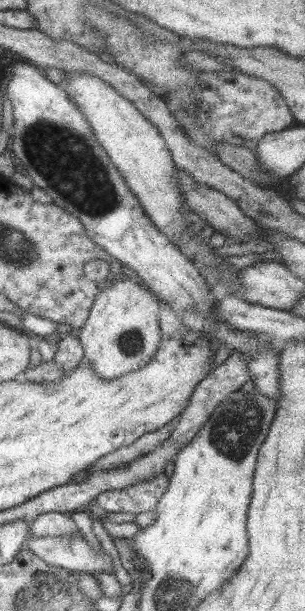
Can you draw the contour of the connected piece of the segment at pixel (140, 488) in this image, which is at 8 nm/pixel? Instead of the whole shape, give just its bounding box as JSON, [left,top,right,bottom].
[97,473,169,514]

